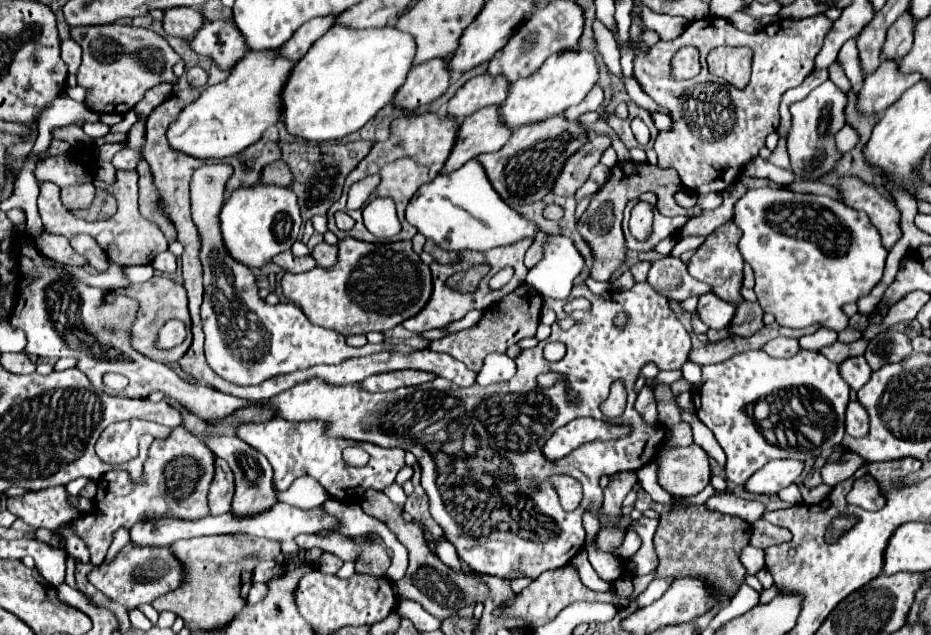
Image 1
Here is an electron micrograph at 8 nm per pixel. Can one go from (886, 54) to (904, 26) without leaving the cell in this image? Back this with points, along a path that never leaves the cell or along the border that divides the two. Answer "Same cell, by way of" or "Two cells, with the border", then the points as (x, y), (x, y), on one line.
Same cell, by way of (897, 40)

